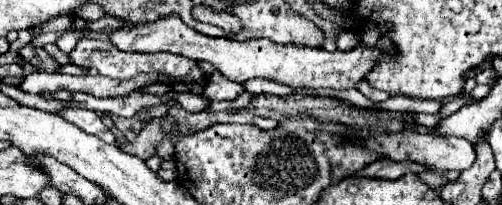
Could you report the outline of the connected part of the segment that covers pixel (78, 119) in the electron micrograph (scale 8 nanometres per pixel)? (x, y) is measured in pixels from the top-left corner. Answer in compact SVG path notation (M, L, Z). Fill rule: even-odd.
M65 108L63 112L59 112L65 120L69 120L75 126L81 126L85 132L95 134L97 138L103 138L109 144L115 144L115 136L111 134L111 130L107 128L107 124L101 122L101 118L91 112L91 110L79 110L79 108Z

